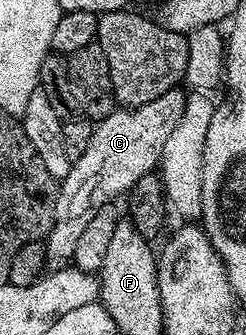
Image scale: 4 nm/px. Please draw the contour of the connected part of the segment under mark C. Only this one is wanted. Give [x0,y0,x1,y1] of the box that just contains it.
[45,87,188,270]

